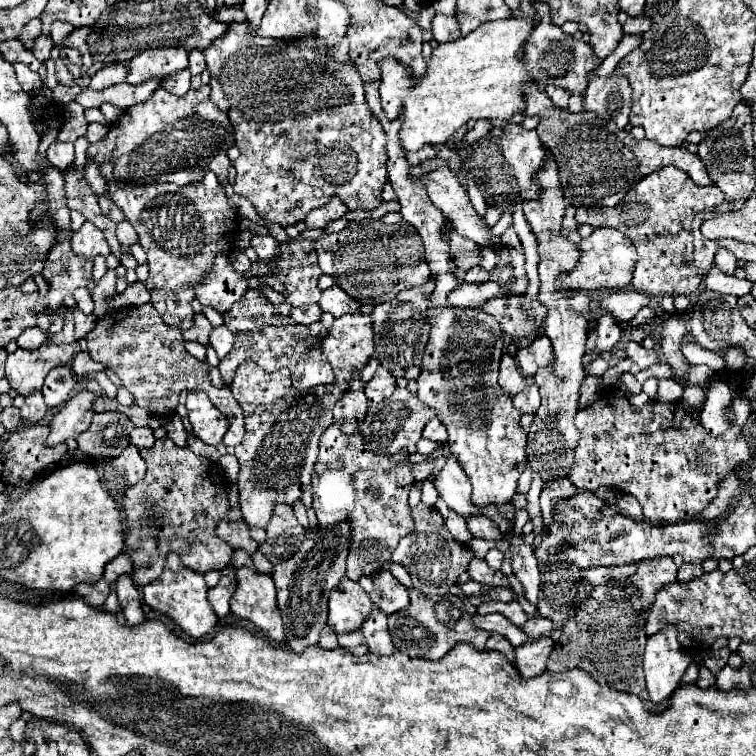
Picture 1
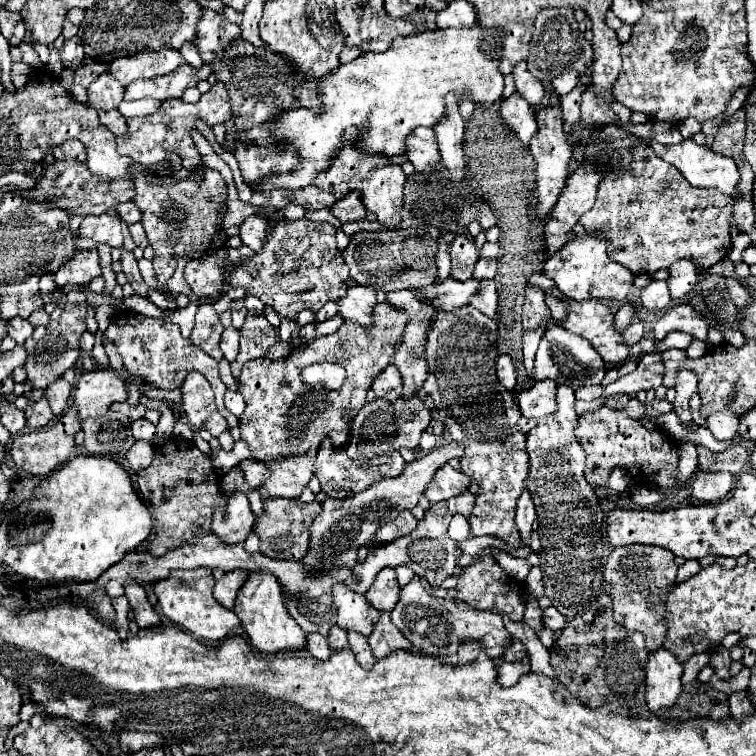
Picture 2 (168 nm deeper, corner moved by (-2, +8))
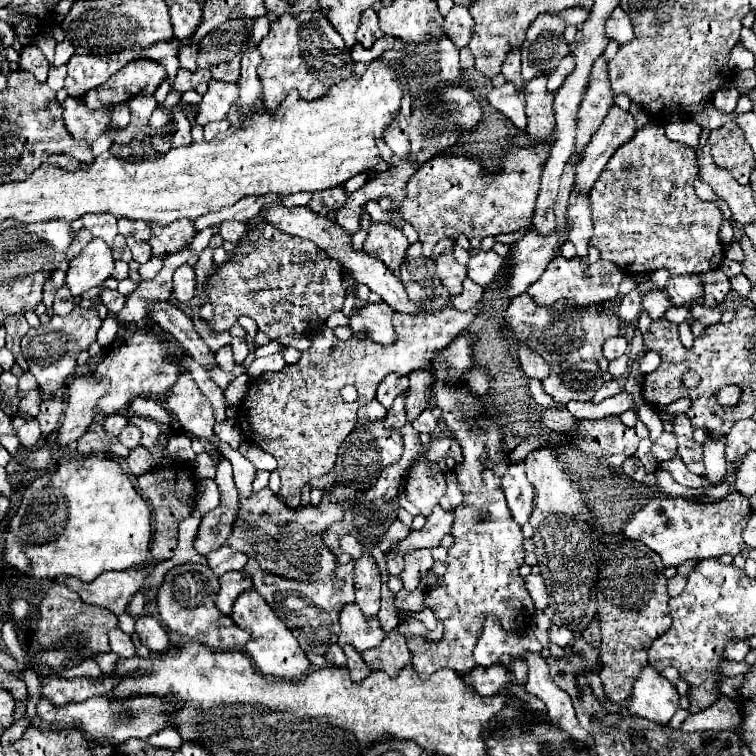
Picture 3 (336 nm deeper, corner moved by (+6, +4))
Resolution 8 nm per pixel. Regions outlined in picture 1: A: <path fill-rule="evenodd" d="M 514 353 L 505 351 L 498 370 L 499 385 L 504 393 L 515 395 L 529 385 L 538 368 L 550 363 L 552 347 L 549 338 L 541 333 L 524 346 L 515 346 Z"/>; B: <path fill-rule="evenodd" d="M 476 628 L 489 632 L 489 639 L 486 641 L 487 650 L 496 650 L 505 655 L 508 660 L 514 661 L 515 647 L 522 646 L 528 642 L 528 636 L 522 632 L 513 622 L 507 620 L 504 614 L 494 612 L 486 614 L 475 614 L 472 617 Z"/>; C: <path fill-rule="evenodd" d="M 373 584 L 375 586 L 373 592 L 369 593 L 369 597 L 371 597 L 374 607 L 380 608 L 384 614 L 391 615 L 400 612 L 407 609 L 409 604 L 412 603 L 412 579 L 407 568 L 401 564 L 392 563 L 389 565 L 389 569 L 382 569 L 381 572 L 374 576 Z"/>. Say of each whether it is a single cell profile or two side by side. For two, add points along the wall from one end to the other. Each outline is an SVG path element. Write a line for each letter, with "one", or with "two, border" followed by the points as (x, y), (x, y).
A: two, border (514, 353), (518, 366), (529, 379)
B: two, border (490, 633), (493, 631), (499, 633), (514, 647)
C: two, border (388, 569), (399, 580), (410, 590)

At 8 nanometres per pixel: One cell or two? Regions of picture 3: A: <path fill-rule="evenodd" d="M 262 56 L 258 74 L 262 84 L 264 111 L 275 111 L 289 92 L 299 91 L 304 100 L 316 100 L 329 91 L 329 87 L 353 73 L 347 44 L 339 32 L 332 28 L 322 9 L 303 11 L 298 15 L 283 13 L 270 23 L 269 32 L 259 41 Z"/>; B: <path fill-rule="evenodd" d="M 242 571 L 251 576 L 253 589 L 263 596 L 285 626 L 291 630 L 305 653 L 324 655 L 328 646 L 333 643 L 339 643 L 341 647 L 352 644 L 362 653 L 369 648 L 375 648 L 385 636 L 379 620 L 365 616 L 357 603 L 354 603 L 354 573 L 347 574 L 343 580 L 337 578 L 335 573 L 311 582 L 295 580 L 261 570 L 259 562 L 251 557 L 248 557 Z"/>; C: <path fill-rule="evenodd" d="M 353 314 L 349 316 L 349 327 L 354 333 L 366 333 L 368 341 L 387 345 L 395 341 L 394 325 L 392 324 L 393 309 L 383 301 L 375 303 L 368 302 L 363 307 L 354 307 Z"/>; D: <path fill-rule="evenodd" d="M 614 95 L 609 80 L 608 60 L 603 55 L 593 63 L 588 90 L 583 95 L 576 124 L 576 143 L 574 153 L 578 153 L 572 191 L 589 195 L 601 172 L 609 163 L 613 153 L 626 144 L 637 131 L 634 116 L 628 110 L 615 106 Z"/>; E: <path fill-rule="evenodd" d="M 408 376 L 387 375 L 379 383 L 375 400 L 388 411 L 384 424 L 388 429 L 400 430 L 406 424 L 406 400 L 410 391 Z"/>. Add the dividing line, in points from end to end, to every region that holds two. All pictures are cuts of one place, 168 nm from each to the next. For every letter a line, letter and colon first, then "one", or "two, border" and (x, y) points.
A: one
B: two, border (353, 603), (346, 603), (338, 611), (338, 642)
C: one
D: two, border (613, 105), (584, 147), (580, 159)
E: two, border (407, 391), (403, 391), (394, 399), (388, 411)

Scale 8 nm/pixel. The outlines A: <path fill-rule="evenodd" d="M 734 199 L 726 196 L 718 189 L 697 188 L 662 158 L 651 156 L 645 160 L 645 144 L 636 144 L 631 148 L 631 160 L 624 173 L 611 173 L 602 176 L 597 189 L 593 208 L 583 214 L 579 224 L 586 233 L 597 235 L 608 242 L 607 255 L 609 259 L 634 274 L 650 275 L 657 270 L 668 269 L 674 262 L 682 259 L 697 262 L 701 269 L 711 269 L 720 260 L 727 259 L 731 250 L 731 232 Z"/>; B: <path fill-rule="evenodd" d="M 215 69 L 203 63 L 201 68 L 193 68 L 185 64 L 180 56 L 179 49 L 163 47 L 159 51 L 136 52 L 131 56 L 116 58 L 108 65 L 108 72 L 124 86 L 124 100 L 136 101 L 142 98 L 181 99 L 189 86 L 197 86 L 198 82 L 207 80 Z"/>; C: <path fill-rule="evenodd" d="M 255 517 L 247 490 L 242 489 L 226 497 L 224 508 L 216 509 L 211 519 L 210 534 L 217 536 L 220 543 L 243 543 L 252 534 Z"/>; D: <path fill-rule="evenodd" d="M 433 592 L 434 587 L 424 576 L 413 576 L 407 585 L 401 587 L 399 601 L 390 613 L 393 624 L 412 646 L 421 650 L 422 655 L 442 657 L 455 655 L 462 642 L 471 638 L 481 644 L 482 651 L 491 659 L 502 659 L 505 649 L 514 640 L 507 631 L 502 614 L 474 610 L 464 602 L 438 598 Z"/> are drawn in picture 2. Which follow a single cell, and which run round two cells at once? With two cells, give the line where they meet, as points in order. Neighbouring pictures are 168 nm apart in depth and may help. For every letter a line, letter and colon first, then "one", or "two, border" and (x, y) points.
A: one
B: two, border (183, 63), (169, 73), (156, 78), (135, 79), (124, 89)
C: one
D: one

